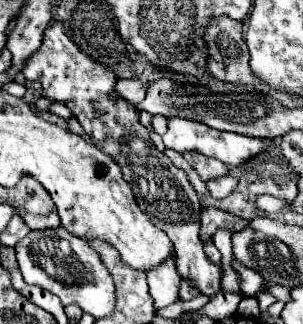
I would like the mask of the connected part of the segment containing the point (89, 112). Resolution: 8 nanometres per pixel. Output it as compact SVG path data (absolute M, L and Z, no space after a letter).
M55 21L45 29L43 43L37 53L25 63L21 69L23 75L31 81L39 81L43 87L43 99L35 103L37 109L47 109L49 103L65 103L73 117L81 123L85 133L91 137L91 141L105 153L113 155L113 159L119 163L123 177L127 183L131 183L135 199L143 213L155 223L161 231L165 231L175 247L175 265L181 277L191 281L199 287L205 295L215 295L221 289L221 273L219 267L209 263L209 259L203 253L203 243L199 239L199 227L201 227L201 203L187 181L187 175L177 169L169 157L151 141L149 129L141 125L139 115L141 111L129 103L127 99L119 97L115 91L117 75L111 67L95 61L89 57L63 29L63 21Z

